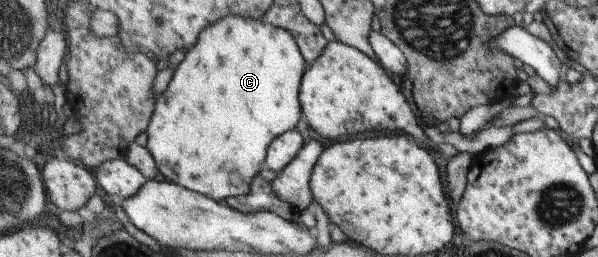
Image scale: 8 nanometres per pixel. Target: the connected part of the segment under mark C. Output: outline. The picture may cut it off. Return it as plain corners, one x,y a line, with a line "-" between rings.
241,16
226,17
219,23
211,26
210,29
207,29
202,34
197,44
187,50
185,58
176,68
169,87
156,98
156,108
146,134
148,136
147,148
151,152
160,173
167,180
179,182
181,186
187,186
191,190
207,194
207,196
211,196
211,198
215,198
217,201
226,201
230,197
250,195
254,179
259,174
259,171
265,167
270,145
279,136
292,131
301,122
301,118
303,118
299,94
302,90
302,81
306,70
306,60
303,59
301,47
298,46
298,38
290,34
290,31
262,22
261,19

